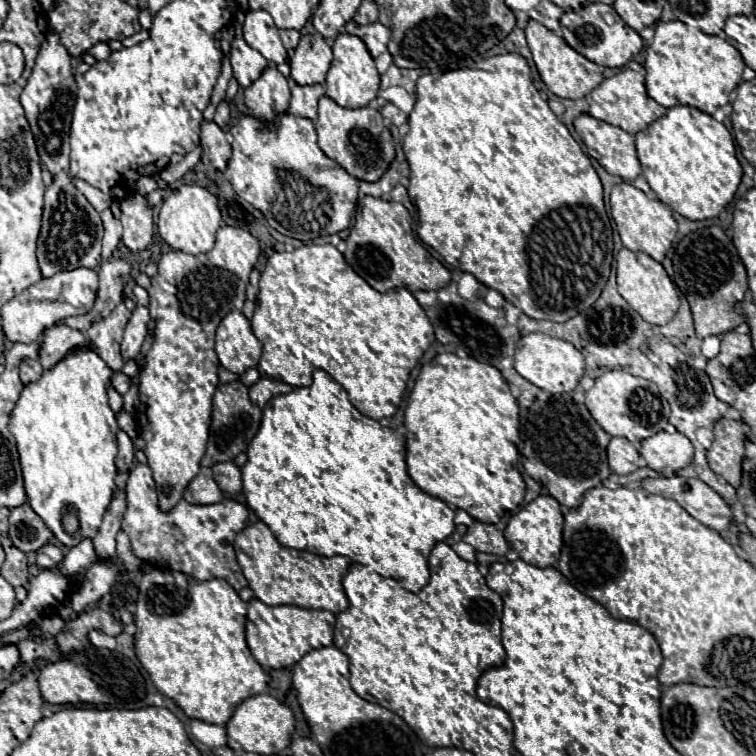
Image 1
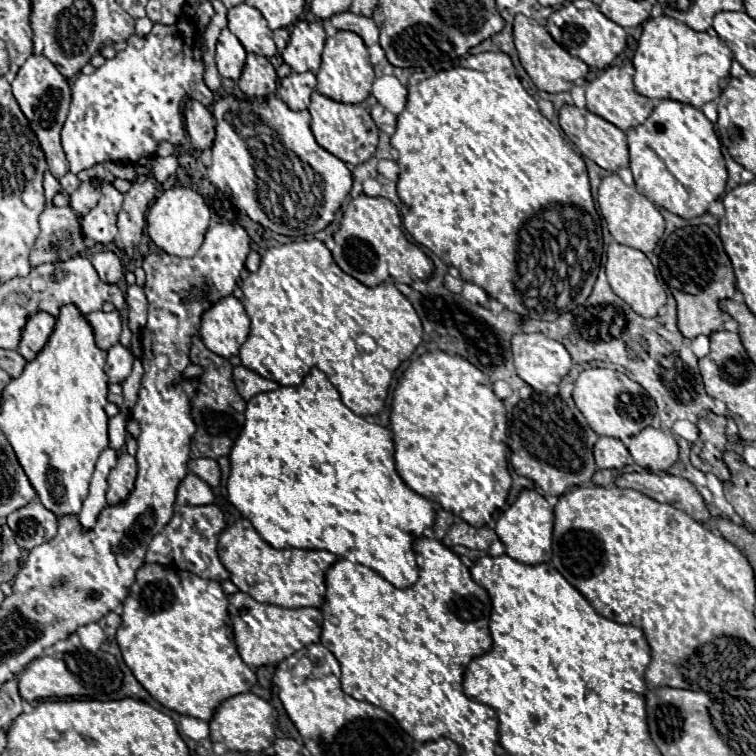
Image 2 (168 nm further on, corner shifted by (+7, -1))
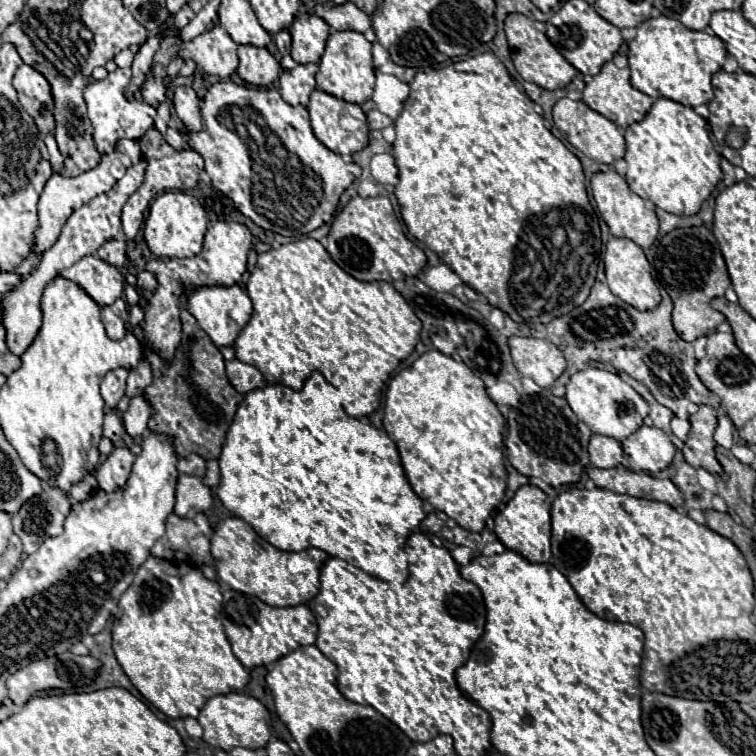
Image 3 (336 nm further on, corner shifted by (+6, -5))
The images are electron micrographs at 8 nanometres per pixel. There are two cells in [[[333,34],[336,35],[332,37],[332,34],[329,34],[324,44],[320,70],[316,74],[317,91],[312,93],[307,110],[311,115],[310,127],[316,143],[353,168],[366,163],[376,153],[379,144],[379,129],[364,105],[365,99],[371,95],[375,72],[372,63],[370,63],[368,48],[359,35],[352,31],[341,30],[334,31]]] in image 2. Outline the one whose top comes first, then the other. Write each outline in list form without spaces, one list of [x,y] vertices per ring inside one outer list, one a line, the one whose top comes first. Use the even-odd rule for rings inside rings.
[[[337,30],[333,34],[336,35],[327,36],[320,70],[316,74],[318,93],[325,95],[328,99],[338,101],[338,103],[364,104],[365,99],[371,95],[375,79],[368,48],[364,45],[362,38],[352,31]]]
[[[314,91],[311,95],[308,112],[311,115],[310,127],[316,143],[350,168],[366,163],[378,148],[379,129],[372,120],[369,110],[364,104],[338,103]]]

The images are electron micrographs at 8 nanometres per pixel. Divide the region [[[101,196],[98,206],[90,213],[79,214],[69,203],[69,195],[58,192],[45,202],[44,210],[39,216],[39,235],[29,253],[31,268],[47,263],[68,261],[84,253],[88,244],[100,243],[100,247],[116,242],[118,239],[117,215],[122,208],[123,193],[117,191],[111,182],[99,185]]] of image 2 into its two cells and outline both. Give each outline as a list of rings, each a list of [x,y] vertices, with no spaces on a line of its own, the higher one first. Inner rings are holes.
[[[103,182],[99,187],[101,196],[98,206],[90,213],[81,214],[81,232],[90,245],[100,243],[103,247],[118,239],[117,215],[124,197],[111,182]]]
[[[58,192],[45,202],[44,210],[39,216],[39,229],[39,235],[29,253],[31,268],[47,263],[68,261],[84,253],[89,244],[81,232],[81,214],[70,205],[69,195],[65,192]]]

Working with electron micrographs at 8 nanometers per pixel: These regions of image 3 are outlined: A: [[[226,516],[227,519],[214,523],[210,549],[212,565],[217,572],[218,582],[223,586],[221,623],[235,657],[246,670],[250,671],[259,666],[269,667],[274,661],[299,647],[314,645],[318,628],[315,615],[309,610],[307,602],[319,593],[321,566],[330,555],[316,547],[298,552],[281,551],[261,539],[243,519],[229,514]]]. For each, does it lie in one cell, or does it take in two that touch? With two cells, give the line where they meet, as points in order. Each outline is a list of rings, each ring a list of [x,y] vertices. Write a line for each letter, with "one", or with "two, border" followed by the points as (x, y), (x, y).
A: two, border (223, 587), (227, 586), (238, 592), (255, 595), (271, 606), (282, 607), (306, 603)

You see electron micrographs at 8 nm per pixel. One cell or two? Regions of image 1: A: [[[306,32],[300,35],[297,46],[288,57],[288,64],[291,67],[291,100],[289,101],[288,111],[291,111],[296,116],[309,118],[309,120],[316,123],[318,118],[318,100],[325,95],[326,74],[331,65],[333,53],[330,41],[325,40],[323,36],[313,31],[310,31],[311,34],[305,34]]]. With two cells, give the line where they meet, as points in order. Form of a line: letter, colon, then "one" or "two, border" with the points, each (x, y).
A: two, border (291, 82), (297, 82), (301, 85), (311, 83), (321, 83), (323, 85)

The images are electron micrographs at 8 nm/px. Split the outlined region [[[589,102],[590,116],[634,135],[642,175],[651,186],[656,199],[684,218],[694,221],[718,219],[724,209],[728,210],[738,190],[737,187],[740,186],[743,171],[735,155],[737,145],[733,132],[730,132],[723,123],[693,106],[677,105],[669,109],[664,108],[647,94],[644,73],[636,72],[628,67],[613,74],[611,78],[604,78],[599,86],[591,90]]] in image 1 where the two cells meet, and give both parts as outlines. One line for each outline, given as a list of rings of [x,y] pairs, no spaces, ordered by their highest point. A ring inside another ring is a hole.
[[[624,67],[617,74],[613,74],[611,78],[604,78],[599,86],[591,90],[589,102],[588,113],[590,116],[603,120],[603,122],[612,126],[622,128],[631,135],[637,134],[640,130],[645,130],[651,122],[664,116],[668,109],[655,102],[647,94],[644,73],[636,72],[628,67]]]
[[[687,105],[672,106],[661,118],[651,122],[645,130],[634,135],[636,153],[641,163],[642,175],[646,178],[653,196],[674,212],[694,221],[718,219],[720,213],[729,208],[742,179],[742,168],[737,161],[733,132],[712,115]]]

